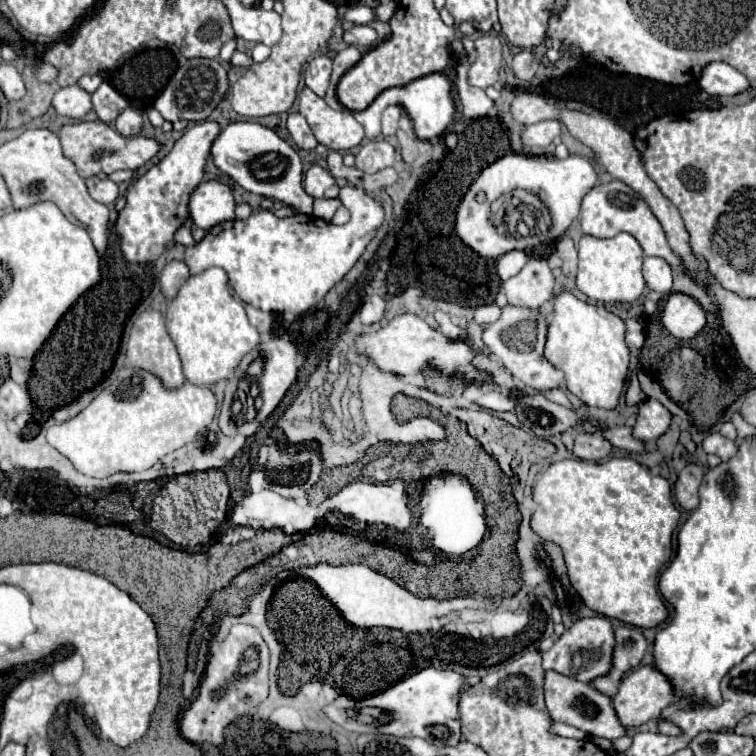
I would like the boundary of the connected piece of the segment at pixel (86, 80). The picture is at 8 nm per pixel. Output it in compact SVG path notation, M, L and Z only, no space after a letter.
M84 75L84 77L78 81L78 85L80 85L84 91L88 91L88 93L94 93L94 91L100 87L100 83L102 83L102 77L100 77L100 75Z

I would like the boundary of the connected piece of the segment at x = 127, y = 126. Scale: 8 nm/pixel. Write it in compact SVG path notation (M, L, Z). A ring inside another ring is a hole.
M124 109L124 113L120 113L120 117L116 119L116 129L124 137L138 135L140 129L142 129L142 117L140 117L140 113L134 111L134 109Z

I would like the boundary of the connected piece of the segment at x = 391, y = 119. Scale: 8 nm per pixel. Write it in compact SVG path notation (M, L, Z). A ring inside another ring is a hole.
M388 107L382 115L382 135L390 137L396 133L398 127L398 119L400 119L400 107Z

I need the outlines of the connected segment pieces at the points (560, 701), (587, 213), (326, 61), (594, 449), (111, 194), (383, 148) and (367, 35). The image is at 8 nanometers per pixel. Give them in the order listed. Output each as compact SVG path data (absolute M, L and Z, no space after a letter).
M548 671L546 685L544 685L544 697L546 697L550 717L554 721L562 721L562 723L568 723L572 727L578 727L584 733L588 733L590 737L618 739L618 737L626 735L626 727L620 723L620 719L612 707L612 699L602 695L600 691L592 689L588 683L576 681L572 677L566 677L566 675L556 673L556 671Z
M612 179L608 183L596 185L582 199L580 223L582 223L582 231L586 235L594 235L594 237L614 237L616 233L626 231L640 243L640 247L642 247L642 251L646 255L664 257L670 265L680 265L680 259L670 251L670 247L666 243L666 237L664 237L660 221L654 217L654 213L646 205L646 201L634 189L630 189L626 183L622 183L618 179Z
M318 55L306 65L306 71L304 71L306 87L310 87L316 95L324 97L330 75L332 75L332 59L328 55Z
M578 433L574 441L574 455L584 461L600 461L608 457L610 451L612 451L612 443L600 433L594 433L594 435Z
M90 177L86 179L86 187L90 197L102 205L112 205L118 197L118 185L108 177Z
M374 139L364 143L356 153L356 167L364 173L376 173L394 165L396 151L386 139Z
M354 25L344 31L344 43L356 47L372 47L376 43L376 31L368 25Z

